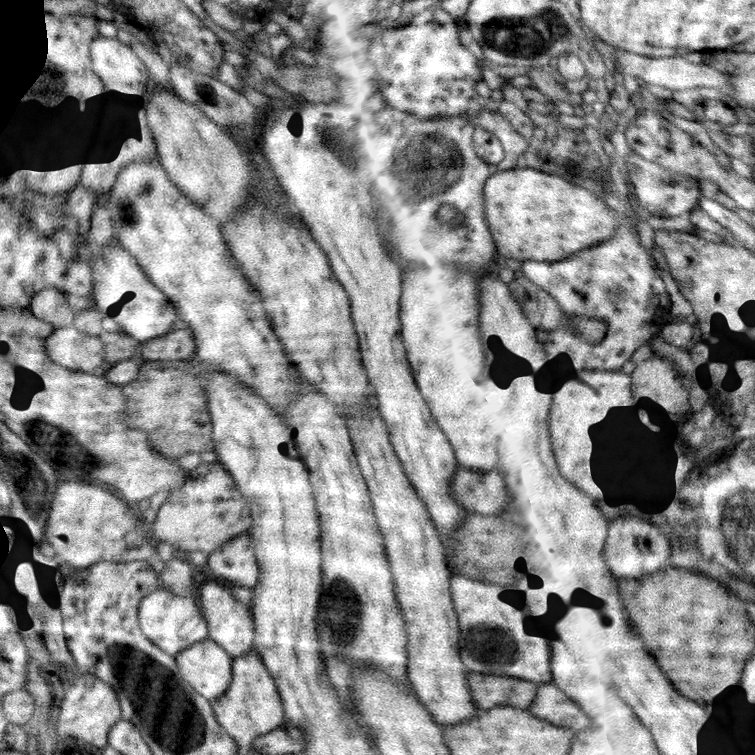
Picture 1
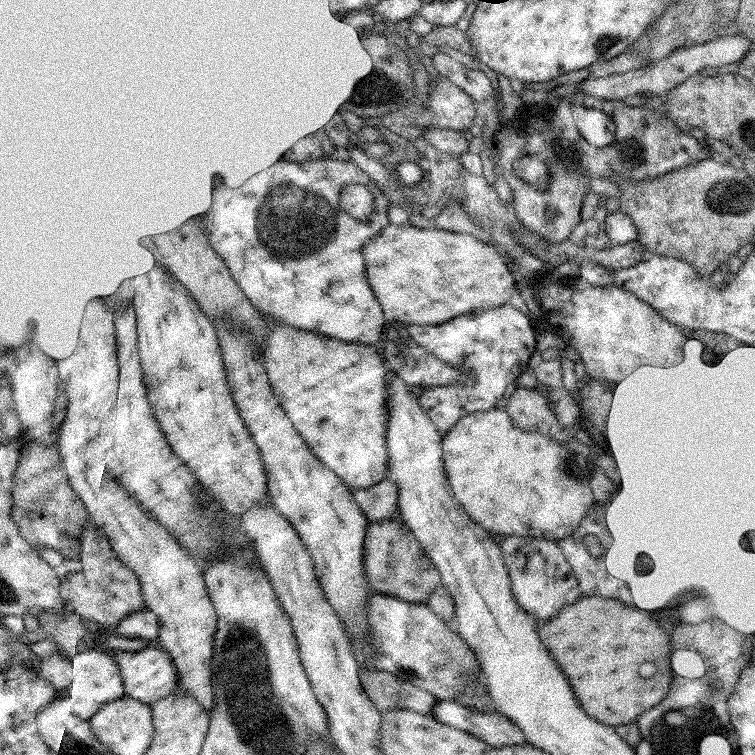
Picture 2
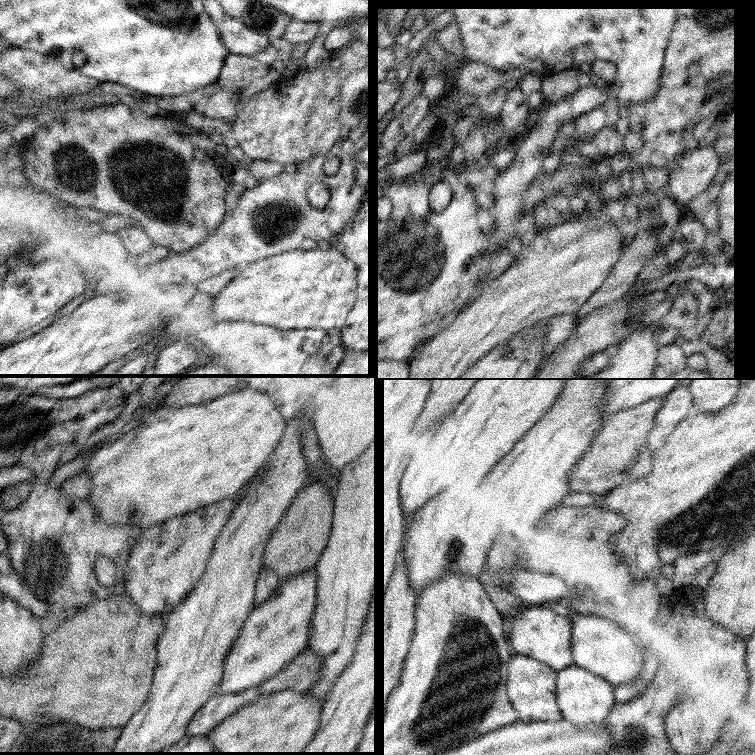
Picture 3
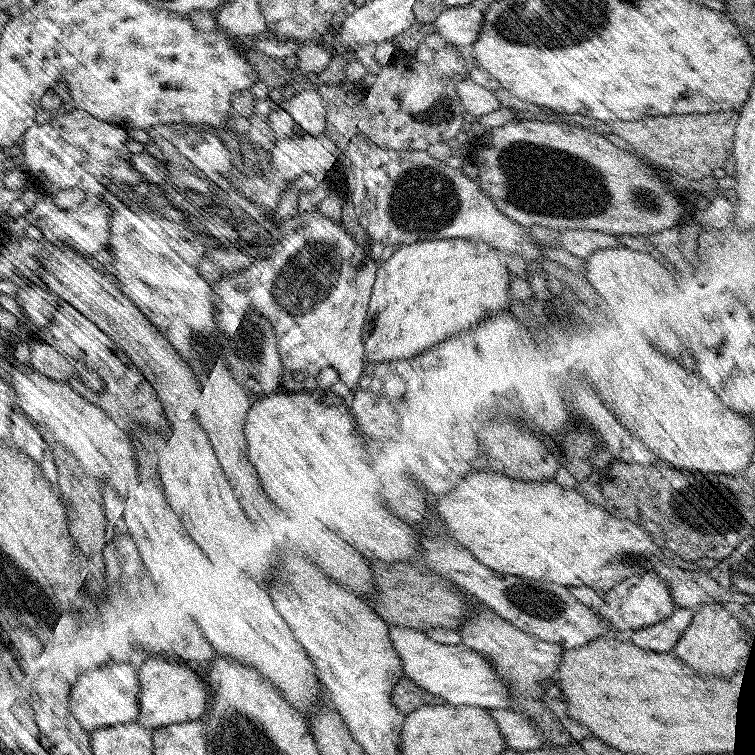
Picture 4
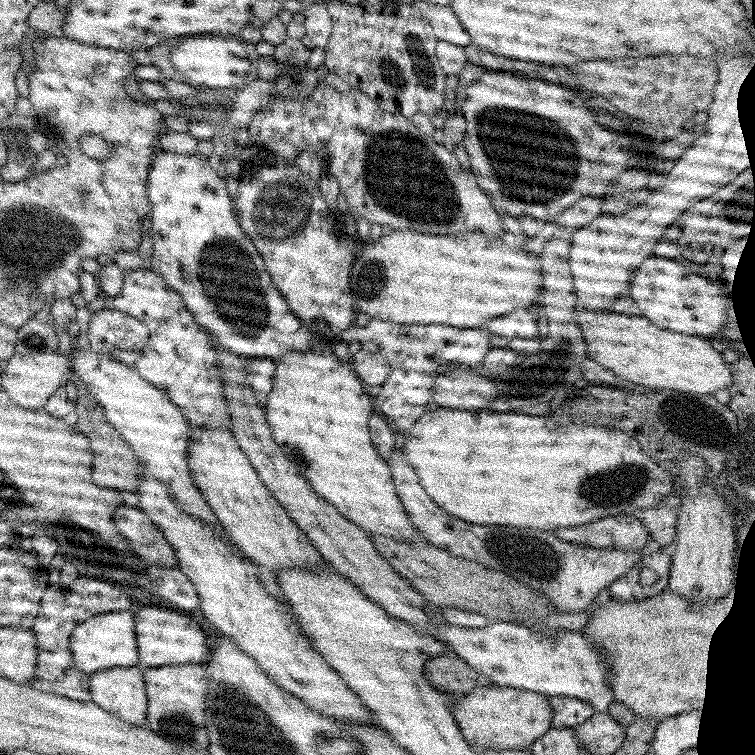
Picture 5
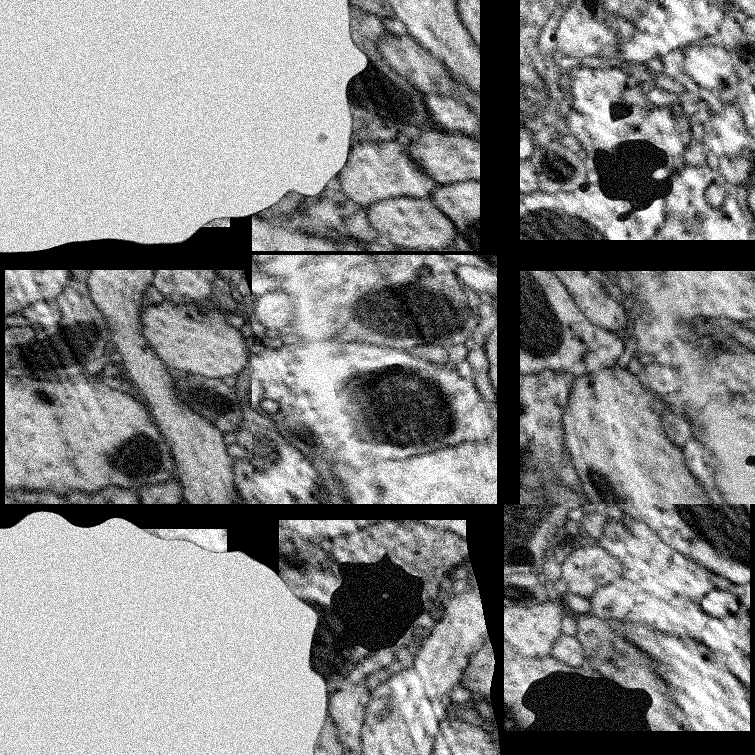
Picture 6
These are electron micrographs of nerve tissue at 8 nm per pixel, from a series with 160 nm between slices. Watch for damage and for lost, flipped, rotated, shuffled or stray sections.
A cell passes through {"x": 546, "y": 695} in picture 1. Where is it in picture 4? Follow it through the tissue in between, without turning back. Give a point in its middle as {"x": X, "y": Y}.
{"x": 519, "y": 733}

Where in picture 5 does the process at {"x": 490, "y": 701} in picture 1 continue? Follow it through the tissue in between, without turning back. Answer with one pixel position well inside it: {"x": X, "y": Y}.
{"x": 452, "y": 676}

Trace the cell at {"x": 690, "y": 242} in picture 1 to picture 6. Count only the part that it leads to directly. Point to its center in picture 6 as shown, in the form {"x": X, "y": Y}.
{"x": 192, "y": 338}

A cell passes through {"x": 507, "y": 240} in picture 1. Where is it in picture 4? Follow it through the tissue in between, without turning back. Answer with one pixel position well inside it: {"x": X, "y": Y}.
{"x": 403, "y": 298}

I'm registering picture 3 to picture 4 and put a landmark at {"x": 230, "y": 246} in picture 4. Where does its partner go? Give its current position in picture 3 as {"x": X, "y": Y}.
{"x": 461, "y": 176}

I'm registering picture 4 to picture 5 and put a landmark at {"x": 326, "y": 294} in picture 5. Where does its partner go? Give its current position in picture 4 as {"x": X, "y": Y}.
{"x": 342, "y": 345}

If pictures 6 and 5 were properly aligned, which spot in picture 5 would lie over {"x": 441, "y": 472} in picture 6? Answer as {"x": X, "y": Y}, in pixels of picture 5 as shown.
{"x": 450, "y": 253}

